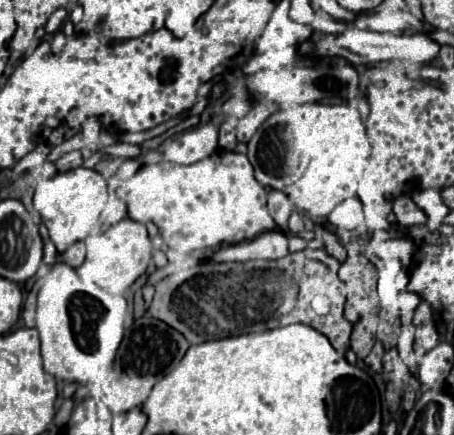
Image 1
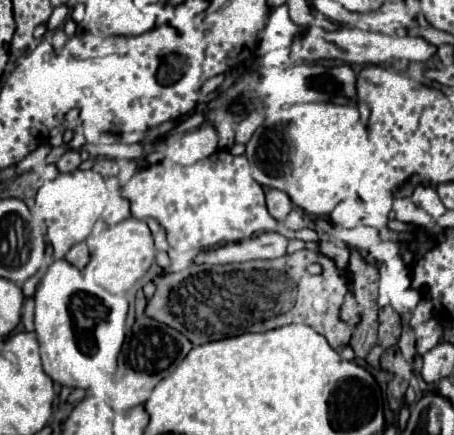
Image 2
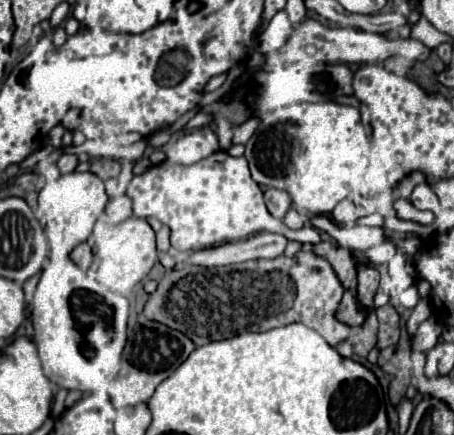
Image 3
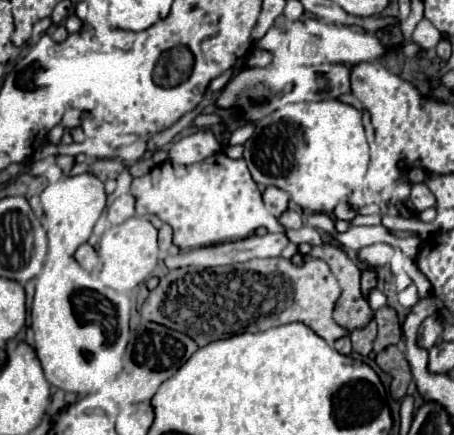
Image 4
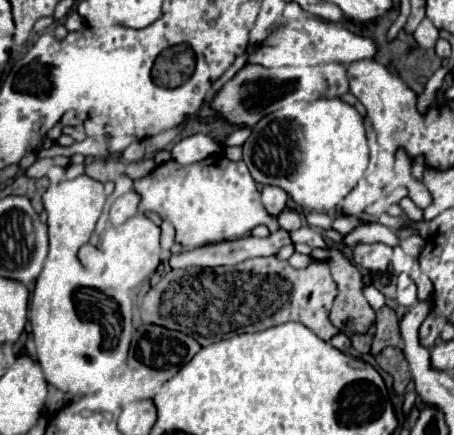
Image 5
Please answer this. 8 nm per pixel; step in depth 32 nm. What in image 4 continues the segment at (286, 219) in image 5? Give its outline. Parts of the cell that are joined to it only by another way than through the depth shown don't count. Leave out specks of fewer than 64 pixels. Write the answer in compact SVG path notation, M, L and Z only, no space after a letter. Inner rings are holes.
M286 210L284 212L284 216L280 216L278 218L280 220L280 224L284 226L284 228L300 228L302 226L302 218L300 218L300 214L296 212L296 210Z

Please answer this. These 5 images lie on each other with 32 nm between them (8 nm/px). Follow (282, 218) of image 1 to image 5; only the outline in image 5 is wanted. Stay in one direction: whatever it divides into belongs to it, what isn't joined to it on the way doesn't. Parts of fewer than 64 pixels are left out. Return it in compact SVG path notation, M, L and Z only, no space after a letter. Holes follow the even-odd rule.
M276 186L262 188L262 204L268 210L268 214L278 216L286 206L286 202L288 202L288 194L282 188L276 188Z

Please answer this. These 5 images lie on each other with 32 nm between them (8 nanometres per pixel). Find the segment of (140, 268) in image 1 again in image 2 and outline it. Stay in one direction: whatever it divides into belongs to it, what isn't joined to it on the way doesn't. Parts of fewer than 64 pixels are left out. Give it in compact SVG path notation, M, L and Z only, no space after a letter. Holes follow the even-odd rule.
M126 218L120 224L108 228L102 238L98 238L96 246L90 250L94 260L92 260L92 270L98 274L100 282L104 282L106 290L112 294L124 294L128 292L138 280L146 276L150 266L156 260L156 248L154 248L154 236L144 220L136 218Z

